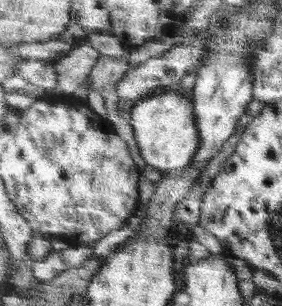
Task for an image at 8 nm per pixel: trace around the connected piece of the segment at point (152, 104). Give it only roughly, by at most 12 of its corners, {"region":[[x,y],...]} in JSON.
{"region":[[173,88],[135,103],[145,163],[180,175],[202,147],[194,100]]}

